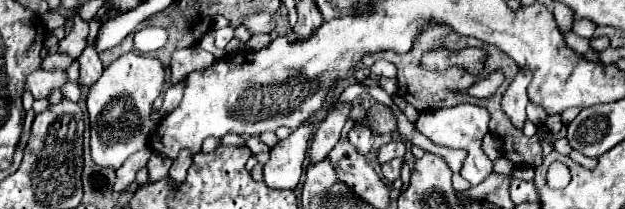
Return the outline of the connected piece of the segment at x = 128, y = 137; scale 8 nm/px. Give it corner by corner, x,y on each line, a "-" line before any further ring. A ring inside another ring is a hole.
126,53
104,69
102,77
90,87
88,115
90,115
90,155
100,167
118,169
136,151
144,149
154,133
150,121
152,101
164,91
166,69
158,59

